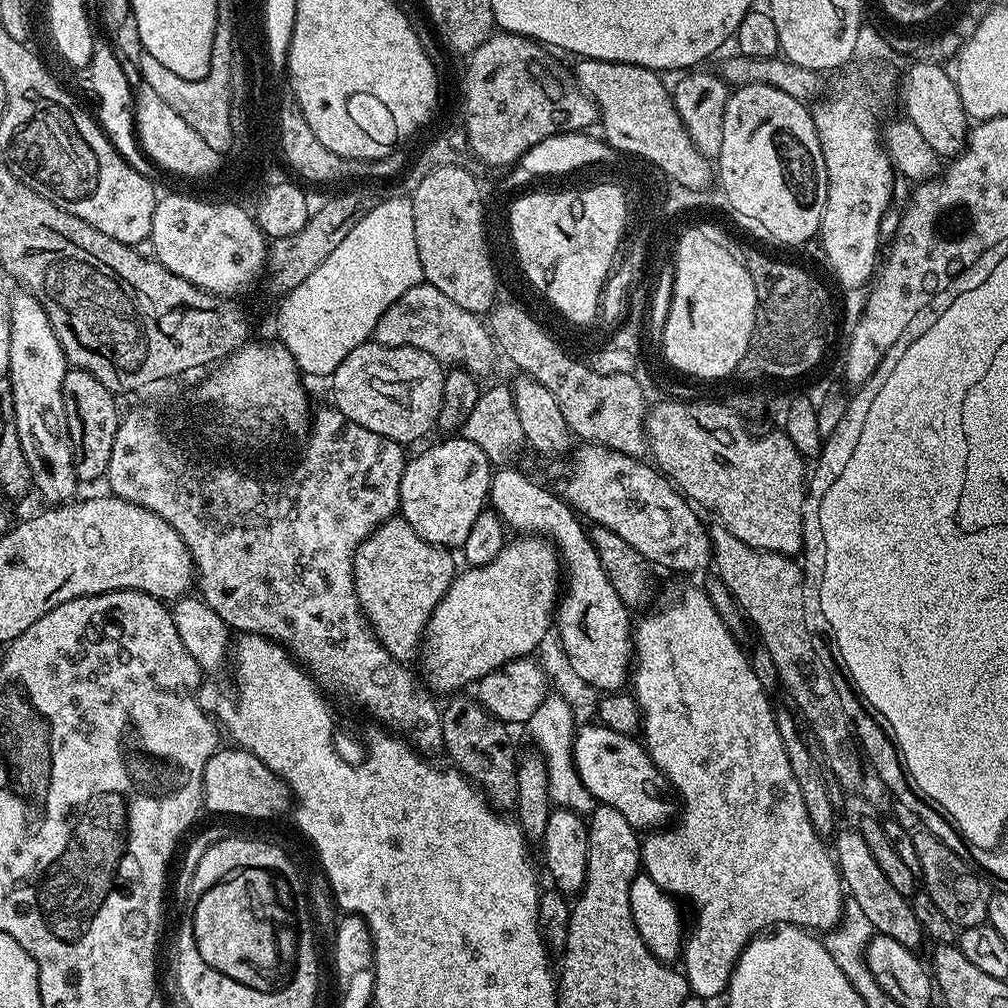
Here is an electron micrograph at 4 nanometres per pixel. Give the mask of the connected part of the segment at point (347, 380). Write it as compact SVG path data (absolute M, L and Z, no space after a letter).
M369 342L358 346L336 368L330 377L332 383L331 403L350 422L374 430L374 434L390 438L402 446L420 440L428 431L436 428L438 410L442 406L442 386L445 369L439 360L417 348L391 348L385 344Z

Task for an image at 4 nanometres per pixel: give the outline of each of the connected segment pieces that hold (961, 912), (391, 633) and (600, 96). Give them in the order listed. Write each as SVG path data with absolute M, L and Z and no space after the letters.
M919 831L912 832L912 841L920 863L919 879L922 881L923 891L927 892L934 906L938 906L938 910L942 910L942 914L946 914L946 918L950 918L957 929L963 930L985 923L990 892L984 881L972 871L969 864L958 858L958 854L947 843L937 838L935 832Z
M377 527L376 531L356 547L353 574L356 578L356 594L363 612L378 629L379 637L387 651L393 657L408 658L404 656L410 655L419 646L420 639L425 639L432 612L457 577L458 567L456 568L455 562L452 561L453 553L449 549L428 544L410 527L392 527Z
M587 58L577 59L575 63L575 83L596 105L598 128L604 131L602 139L609 147L620 154L629 152L632 158L651 157L679 177L683 185L696 187L702 184L702 159L692 147L688 132L676 113L669 85L664 85L653 69Z

